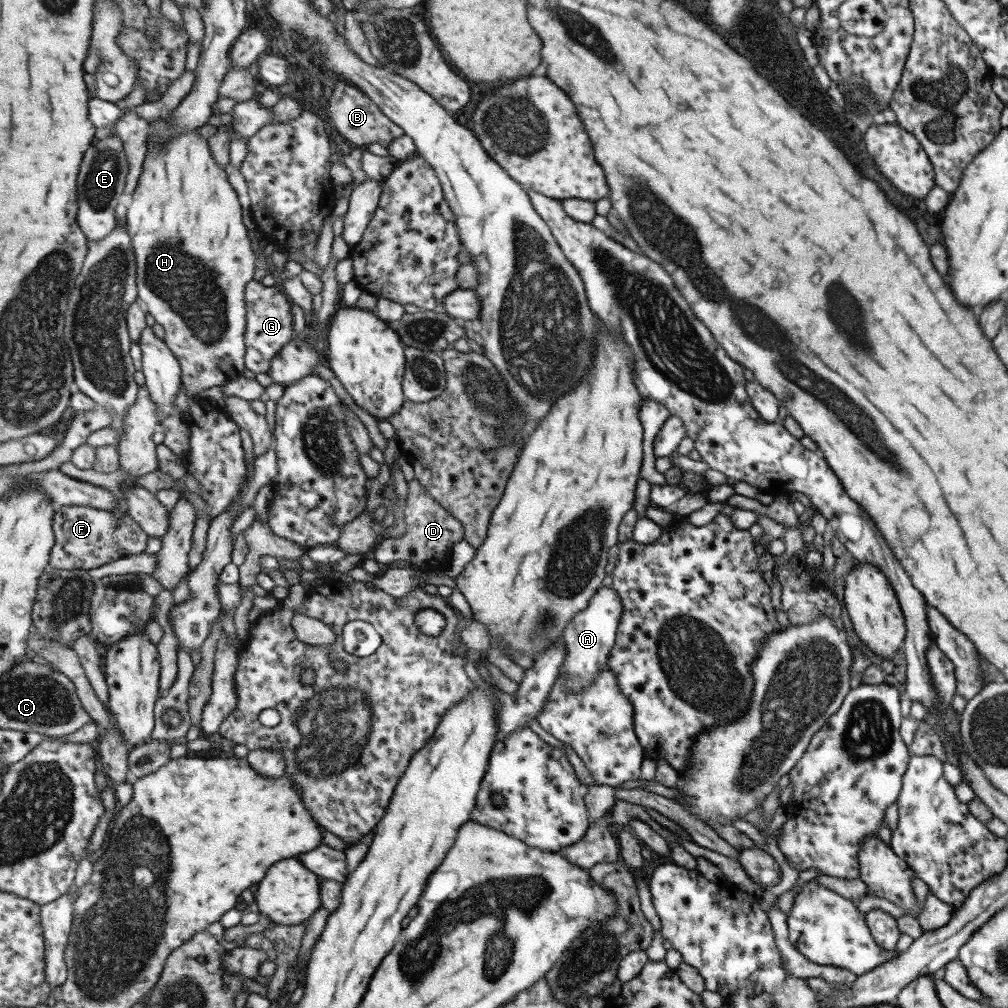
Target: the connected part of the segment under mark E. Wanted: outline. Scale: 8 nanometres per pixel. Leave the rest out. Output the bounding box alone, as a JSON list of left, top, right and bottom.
[78,136,129,242]

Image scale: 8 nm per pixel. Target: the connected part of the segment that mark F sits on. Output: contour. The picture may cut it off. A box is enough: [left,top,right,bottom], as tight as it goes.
[51,505,150,569]

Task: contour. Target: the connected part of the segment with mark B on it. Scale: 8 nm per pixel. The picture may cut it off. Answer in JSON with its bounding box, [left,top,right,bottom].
[328,78,406,149]

